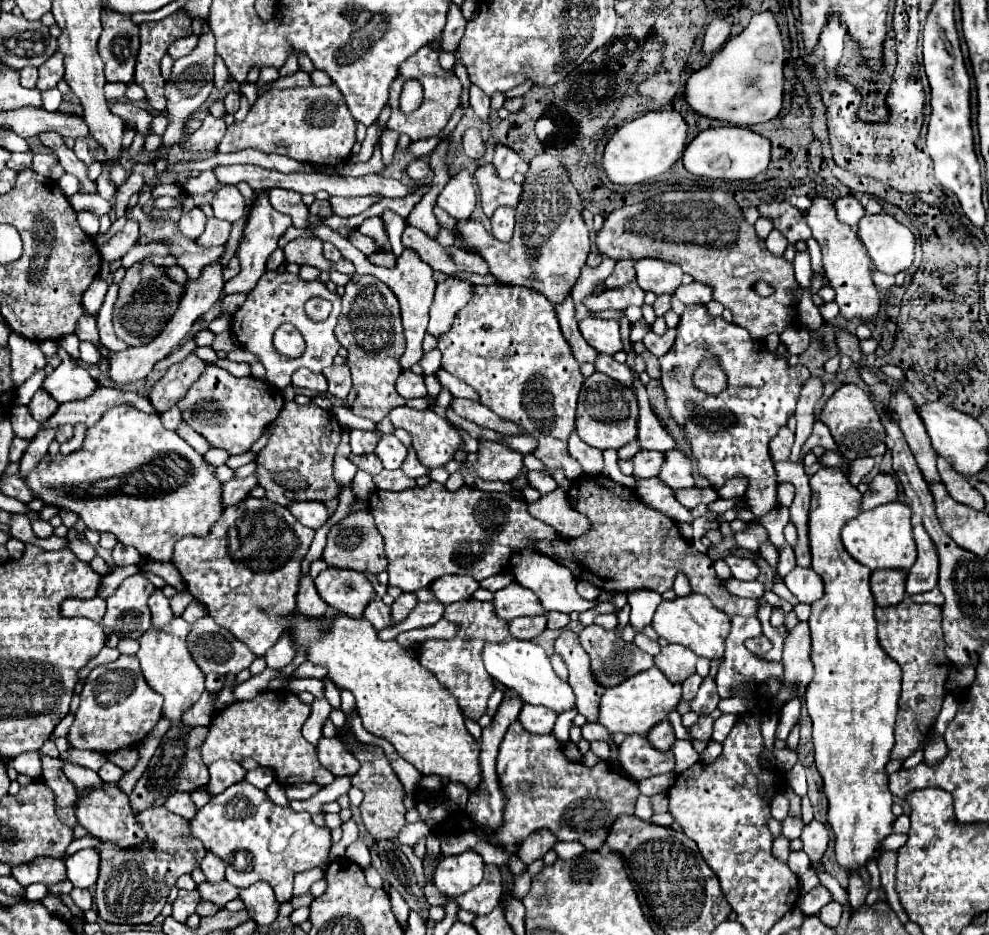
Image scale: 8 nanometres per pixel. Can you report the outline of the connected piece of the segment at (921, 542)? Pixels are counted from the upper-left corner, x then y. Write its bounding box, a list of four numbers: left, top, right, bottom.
[907,524,939,594]

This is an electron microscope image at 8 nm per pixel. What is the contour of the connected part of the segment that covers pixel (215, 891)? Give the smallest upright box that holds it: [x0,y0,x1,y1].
[197,882,239,908]

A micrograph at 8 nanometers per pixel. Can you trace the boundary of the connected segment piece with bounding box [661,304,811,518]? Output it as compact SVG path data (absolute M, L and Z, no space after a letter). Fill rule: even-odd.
M703 304L685 306L681 320L677 324L677 338L671 350L661 358L661 386L665 392L665 402L671 412L671 418L681 426L685 440L691 446L693 460L697 462L699 474L707 478L713 490L719 490L731 478L747 478L745 502L749 510L761 518L779 508L777 504L777 474L773 462L769 458L769 442L777 432L787 424L789 416L795 414L795 404L799 400L803 384L811 378L809 370L801 364L789 366L787 358L769 352L763 340L753 340L745 328L737 328L737 324L725 322L721 316L711 316ZM703 360L717 360L721 370L727 374L727 388L717 396L709 396L701 392L693 384L693 372Z

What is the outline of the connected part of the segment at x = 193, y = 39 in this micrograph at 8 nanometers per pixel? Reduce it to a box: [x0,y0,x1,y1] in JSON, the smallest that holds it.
[169,34,197,60]

